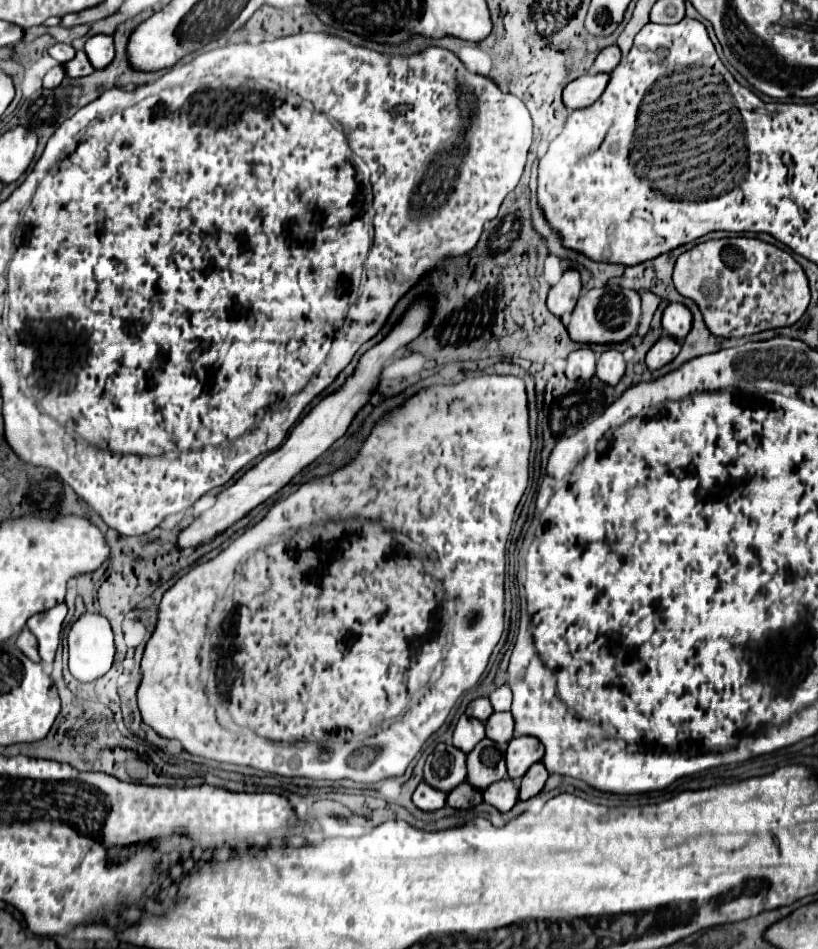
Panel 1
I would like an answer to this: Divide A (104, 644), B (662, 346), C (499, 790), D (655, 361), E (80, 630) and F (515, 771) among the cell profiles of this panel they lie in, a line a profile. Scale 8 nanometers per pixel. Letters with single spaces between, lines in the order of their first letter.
A E
B D
C
F

